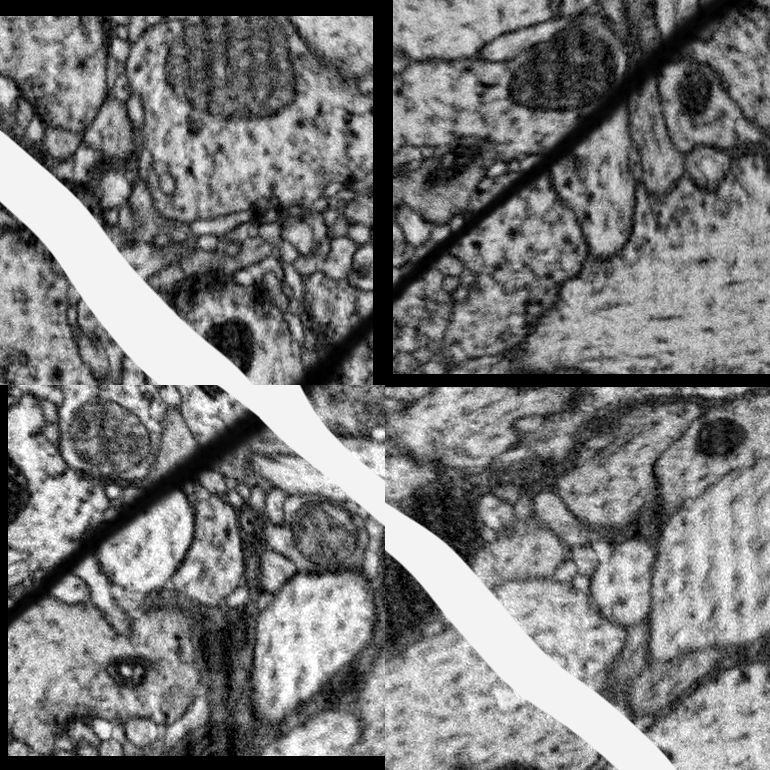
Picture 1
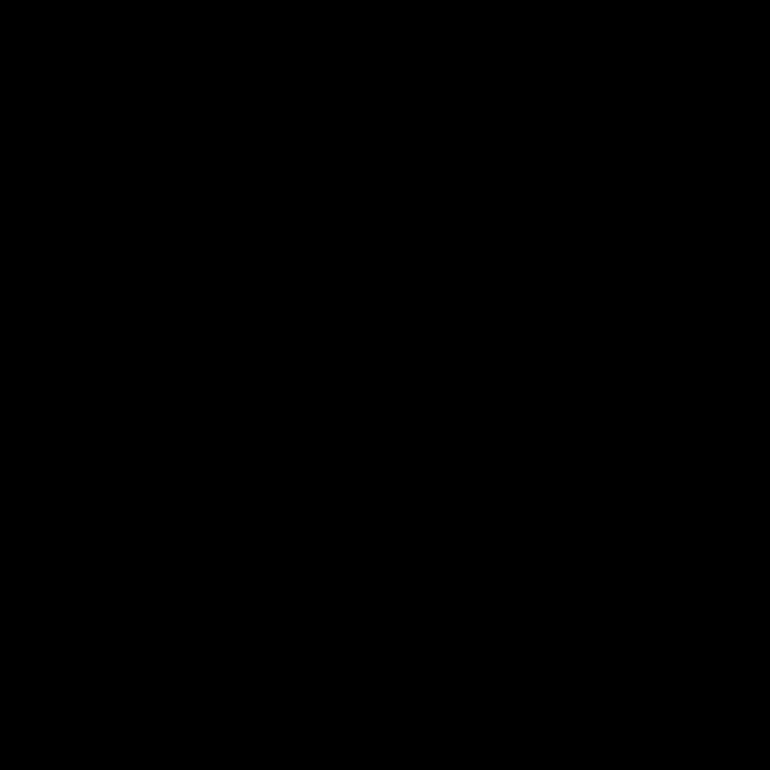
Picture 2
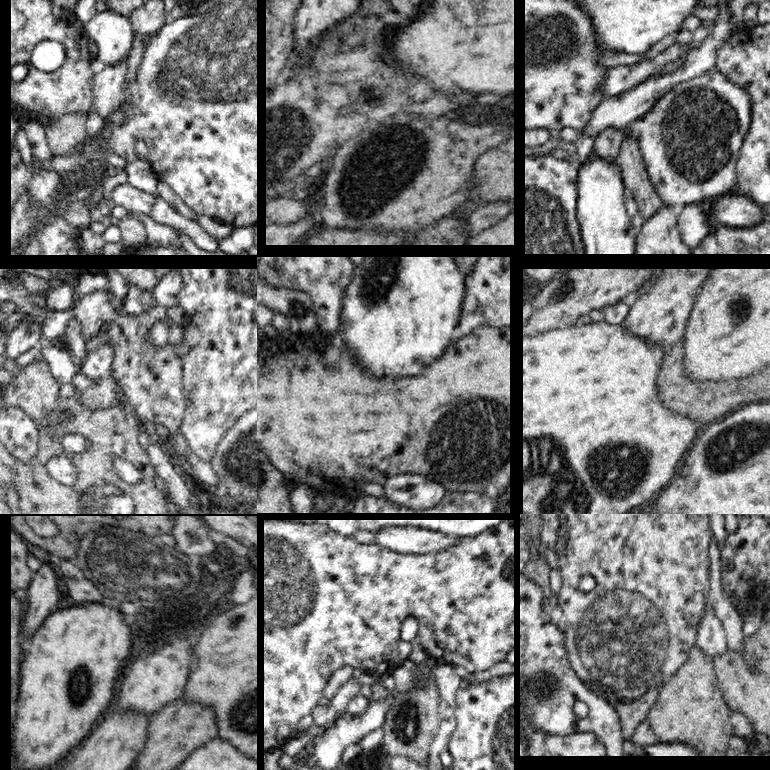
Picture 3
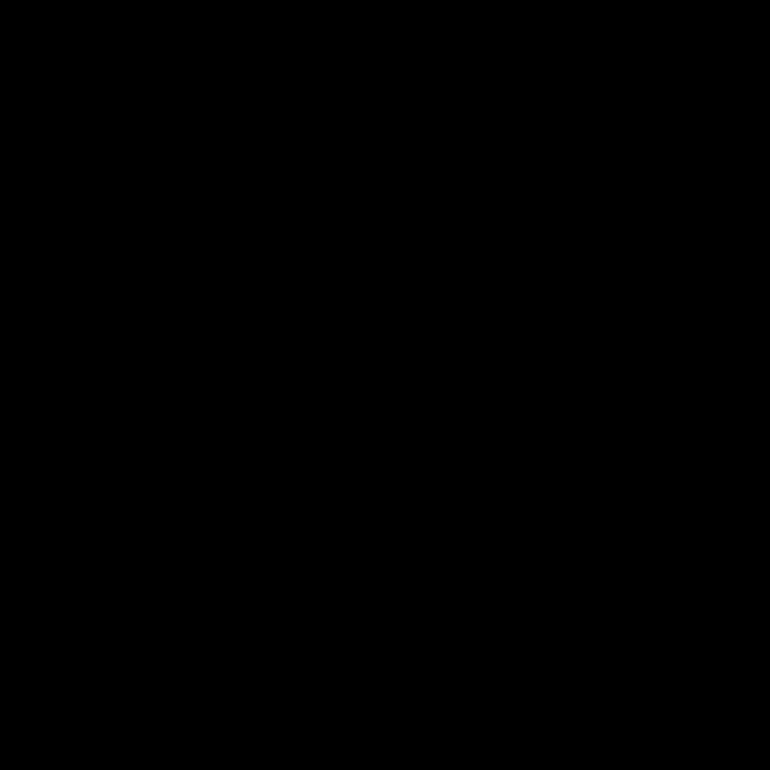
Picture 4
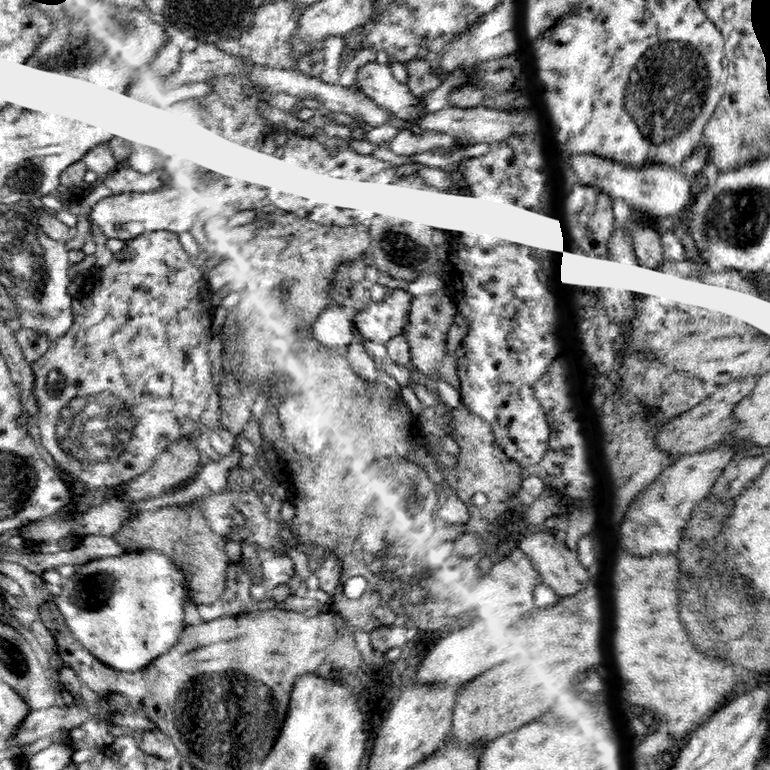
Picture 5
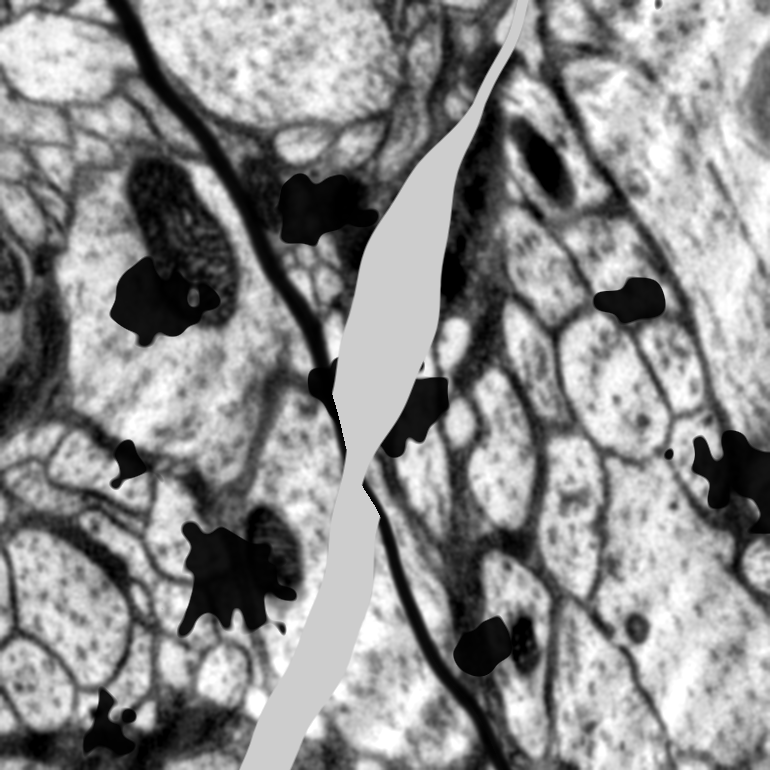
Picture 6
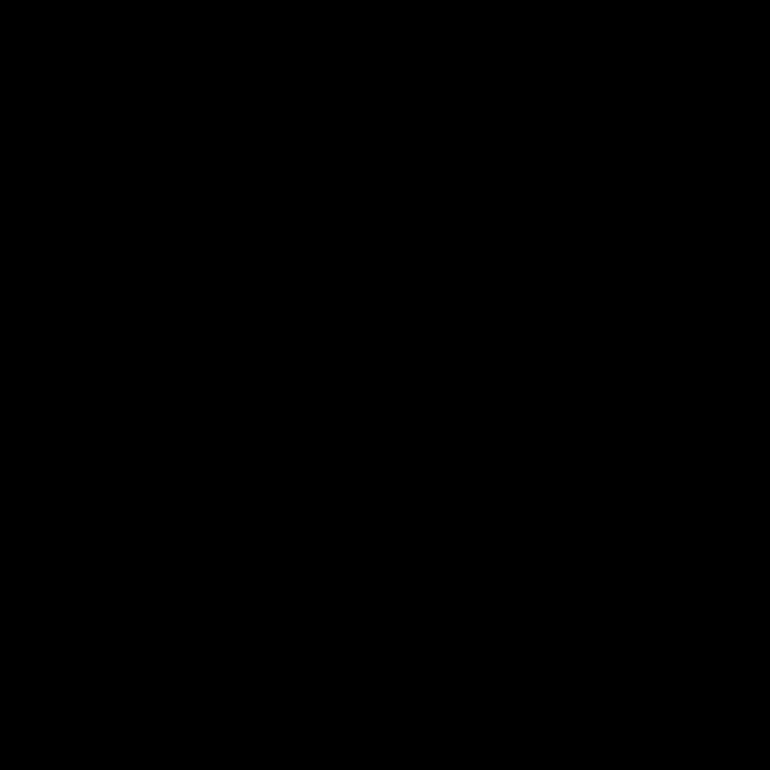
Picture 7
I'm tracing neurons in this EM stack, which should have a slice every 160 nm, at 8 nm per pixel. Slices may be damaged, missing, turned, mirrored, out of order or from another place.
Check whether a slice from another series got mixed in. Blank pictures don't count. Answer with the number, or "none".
6

